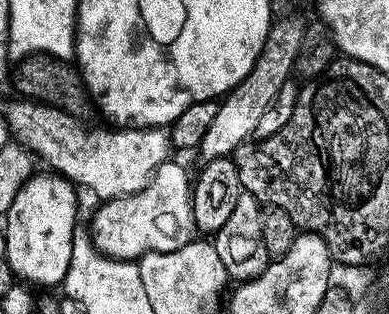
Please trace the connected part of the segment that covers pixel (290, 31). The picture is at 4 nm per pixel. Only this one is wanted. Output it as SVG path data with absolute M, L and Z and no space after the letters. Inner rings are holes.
M278 17L271 22L264 49L256 65L252 65L252 73L248 73L248 77L244 77L244 81L240 81L240 85L236 85L218 103L216 118L209 126L208 133L204 133L204 141L200 148L203 160L233 156L238 146L253 136L261 115L268 109L268 105L272 105L272 101L276 101L276 93L280 93L280 88L291 82L296 53L300 53L300 41L304 30L303 20L294 18L298 17Z

